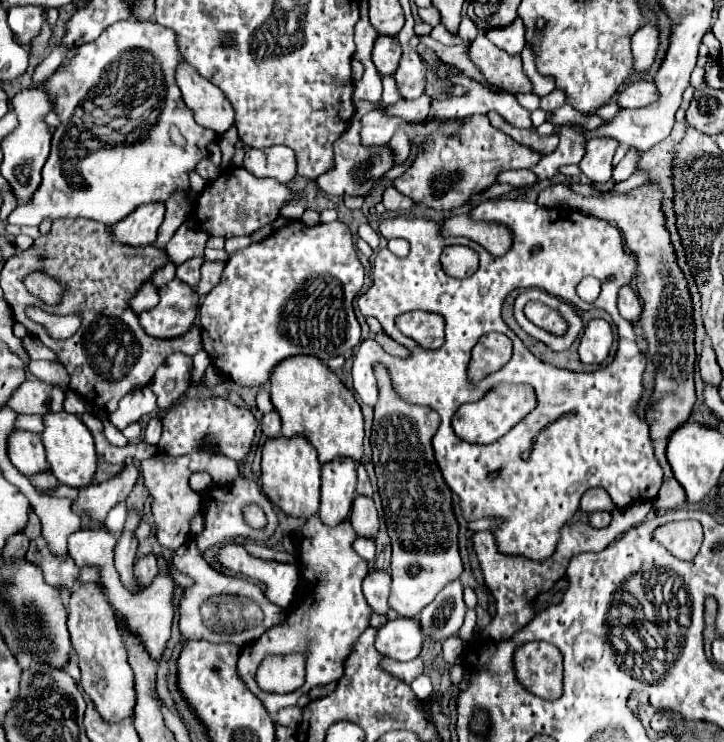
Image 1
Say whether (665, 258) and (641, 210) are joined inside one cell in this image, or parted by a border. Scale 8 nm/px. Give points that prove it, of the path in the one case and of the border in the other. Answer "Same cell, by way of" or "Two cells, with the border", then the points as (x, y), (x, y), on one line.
Same cell, by way of (652, 233)

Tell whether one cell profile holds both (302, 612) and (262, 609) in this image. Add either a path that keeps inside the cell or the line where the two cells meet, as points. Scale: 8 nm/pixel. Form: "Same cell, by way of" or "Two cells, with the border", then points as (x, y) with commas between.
Two cells, with the border (241, 647), (258, 640), (269, 630), (274, 629), (275, 626), (286, 623), (289, 619), (291, 608)

